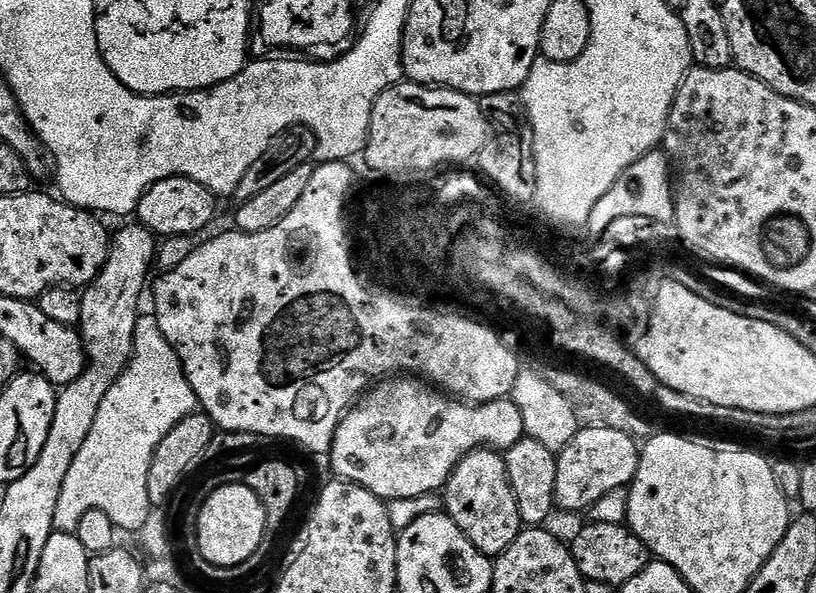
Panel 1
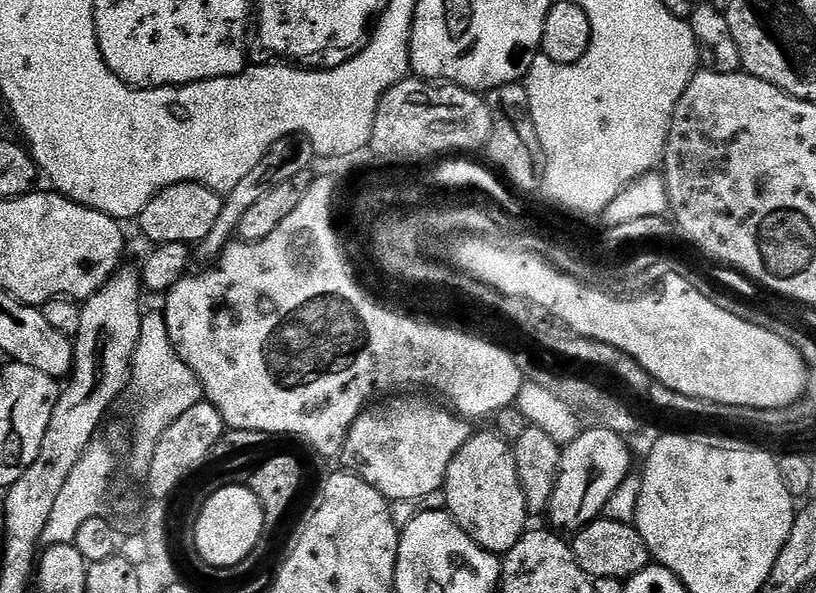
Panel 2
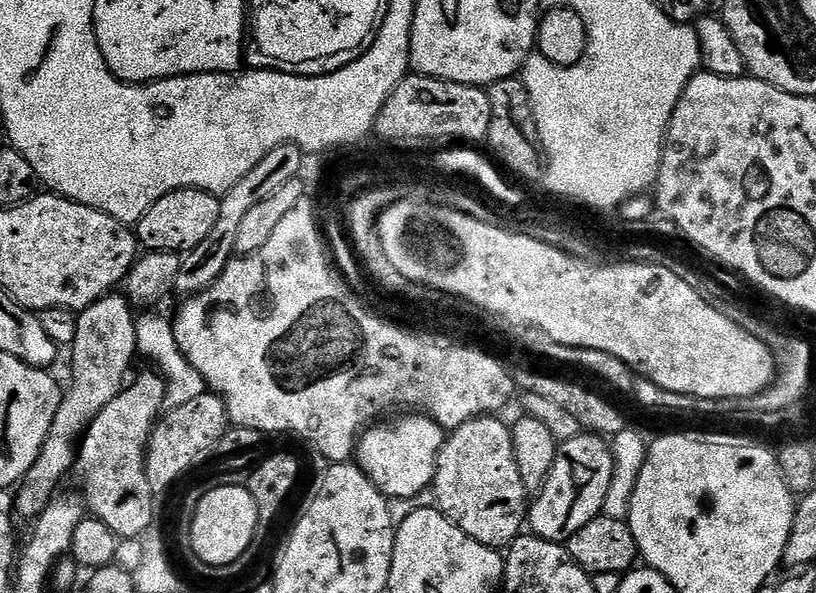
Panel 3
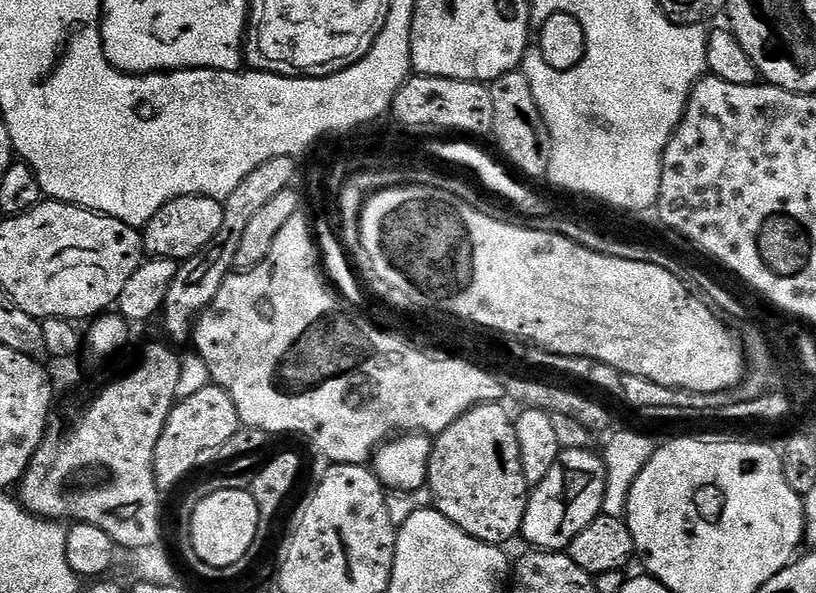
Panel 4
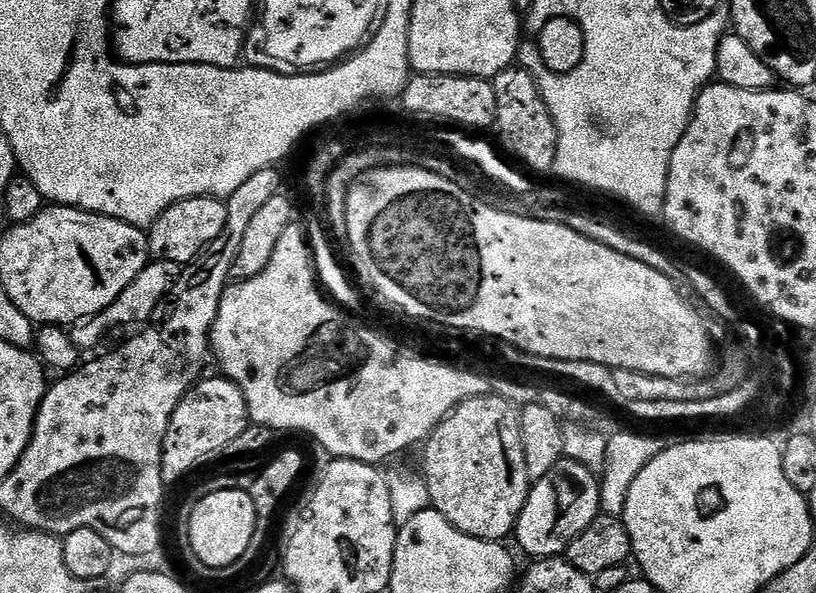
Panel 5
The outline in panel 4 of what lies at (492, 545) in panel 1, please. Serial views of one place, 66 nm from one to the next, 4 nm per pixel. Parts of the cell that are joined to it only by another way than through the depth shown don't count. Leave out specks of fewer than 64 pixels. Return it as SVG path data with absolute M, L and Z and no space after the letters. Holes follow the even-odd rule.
M500 402L479 404L477 408L471 408L466 414L462 414L462 418L458 418L458 422L454 422L454 426L447 428L441 436L435 437L426 485L432 492L432 503L436 511L441 512L466 534L497 546L507 545L507 540L521 535L530 495L526 474L522 474L522 454L518 454L514 416L504 406Z

